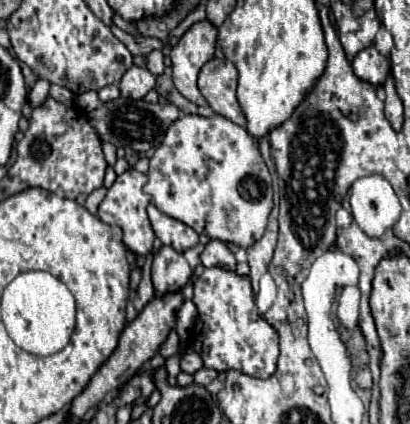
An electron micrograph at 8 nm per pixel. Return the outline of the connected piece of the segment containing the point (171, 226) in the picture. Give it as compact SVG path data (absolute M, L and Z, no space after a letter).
M148 204L148 218L154 234L162 240L162 244L174 248L176 252L184 252L198 244L198 234L190 226L162 214L154 204Z

